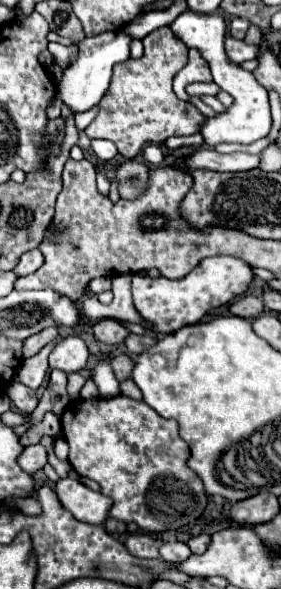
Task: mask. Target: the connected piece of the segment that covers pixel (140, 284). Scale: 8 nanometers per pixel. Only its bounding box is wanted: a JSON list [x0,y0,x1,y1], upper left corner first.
[132,257,252,333]

